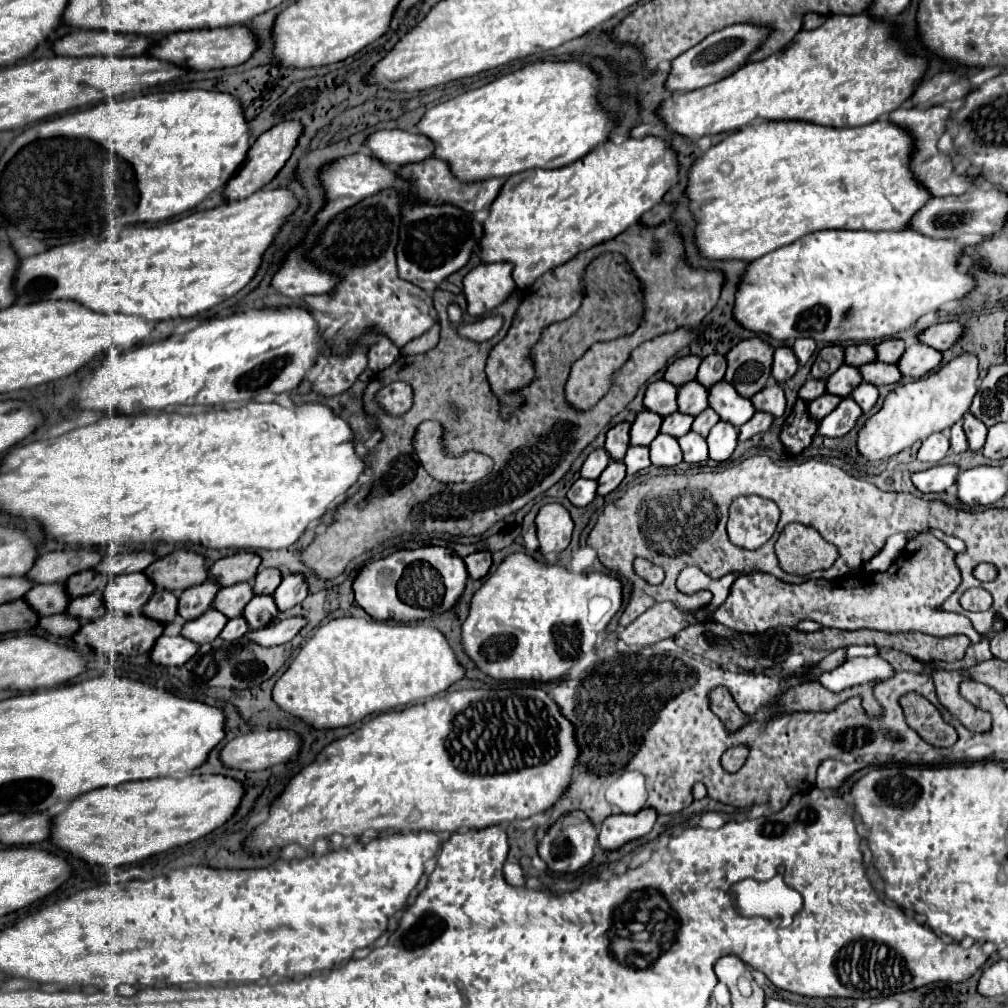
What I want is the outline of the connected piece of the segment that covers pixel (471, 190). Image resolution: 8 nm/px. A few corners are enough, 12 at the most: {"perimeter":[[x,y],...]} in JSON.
{"perimeter":[[441,158],[403,166],[421,200],[483,223],[507,178],[461,182]]}

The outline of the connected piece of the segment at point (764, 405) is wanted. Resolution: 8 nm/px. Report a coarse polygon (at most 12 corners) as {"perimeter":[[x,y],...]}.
{"perimeter":[[769,382],[751,398],[755,410],[779,418],[785,412],[785,390]]}

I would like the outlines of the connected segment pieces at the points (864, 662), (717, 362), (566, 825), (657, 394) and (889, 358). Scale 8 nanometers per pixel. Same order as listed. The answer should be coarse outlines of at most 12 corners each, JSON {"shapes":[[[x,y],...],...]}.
{"shapes":[[[881,656],[849,658],[833,672],[853,672],[853,686],[887,680],[895,670]],[[709,354],[699,366],[697,380],[711,388],[723,380],[727,358]],[[581,810],[553,822],[537,852],[555,872],[595,854],[597,828]],[[667,380],[647,386],[645,408],[677,412],[677,388]],[[885,340],[877,346],[881,362],[897,364],[905,352],[903,340]]]}

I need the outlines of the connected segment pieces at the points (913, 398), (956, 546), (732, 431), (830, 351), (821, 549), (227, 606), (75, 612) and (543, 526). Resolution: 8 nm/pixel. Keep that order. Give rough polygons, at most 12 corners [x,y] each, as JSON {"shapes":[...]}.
{"shapes":[[[975,354],[895,386],[859,430],[891,458],[951,428],[977,392]],[[937,529],[928,530],[944,541],[955,553],[964,552],[959,538],[948,536]],[[725,420],[711,428],[709,458],[725,462],[737,446],[737,428]],[[829,344],[817,354],[811,376],[825,380],[843,362],[843,346]],[[789,524],[775,544],[785,572],[829,568],[837,548],[813,528]],[[239,582],[217,592],[213,608],[227,618],[241,616],[253,586]],[[99,592],[73,598],[67,612],[83,622],[101,618],[107,608]],[[545,504],[537,518],[541,554],[563,552],[573,518],[561,504]]]}

